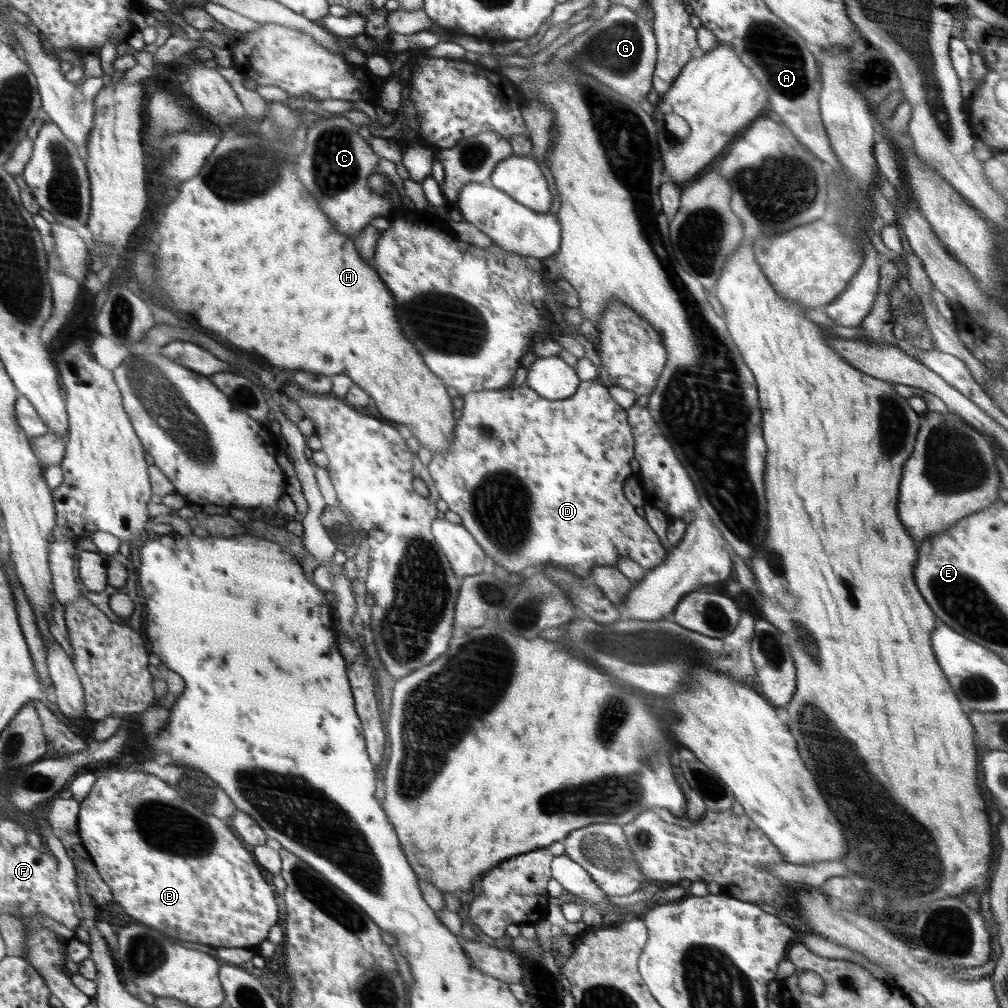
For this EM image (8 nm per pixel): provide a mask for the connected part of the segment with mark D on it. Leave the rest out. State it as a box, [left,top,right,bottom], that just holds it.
[427,379,668,579]

